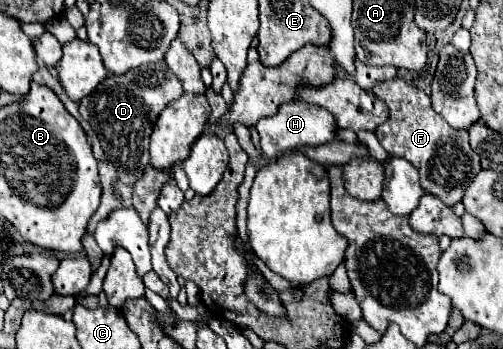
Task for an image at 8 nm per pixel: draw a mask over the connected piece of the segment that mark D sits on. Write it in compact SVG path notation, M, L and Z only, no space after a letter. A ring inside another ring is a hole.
M153 63L137 67L125 75L109 75L99 83L99 87L79 101L79 113L89 121L97 133L107 159L117 167L119 179L133 185L143 169L149 165L149 135L161 113L161 109L183 95L183 87L167 63ZM99 107L99 115L95 115Z

